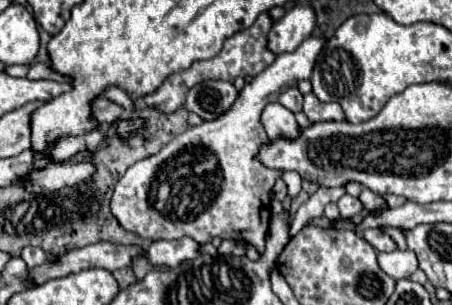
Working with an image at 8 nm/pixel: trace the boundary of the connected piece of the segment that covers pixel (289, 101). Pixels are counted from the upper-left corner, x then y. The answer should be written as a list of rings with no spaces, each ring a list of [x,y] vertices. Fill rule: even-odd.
[[[287,89],[287,91],[279,97],[279,103],[281,103],[283,107],[287,107],[289,111],[297,113],[297,111],[301,111],[301,105],[303,105],[303,95],[299,93],[299,89]]]

